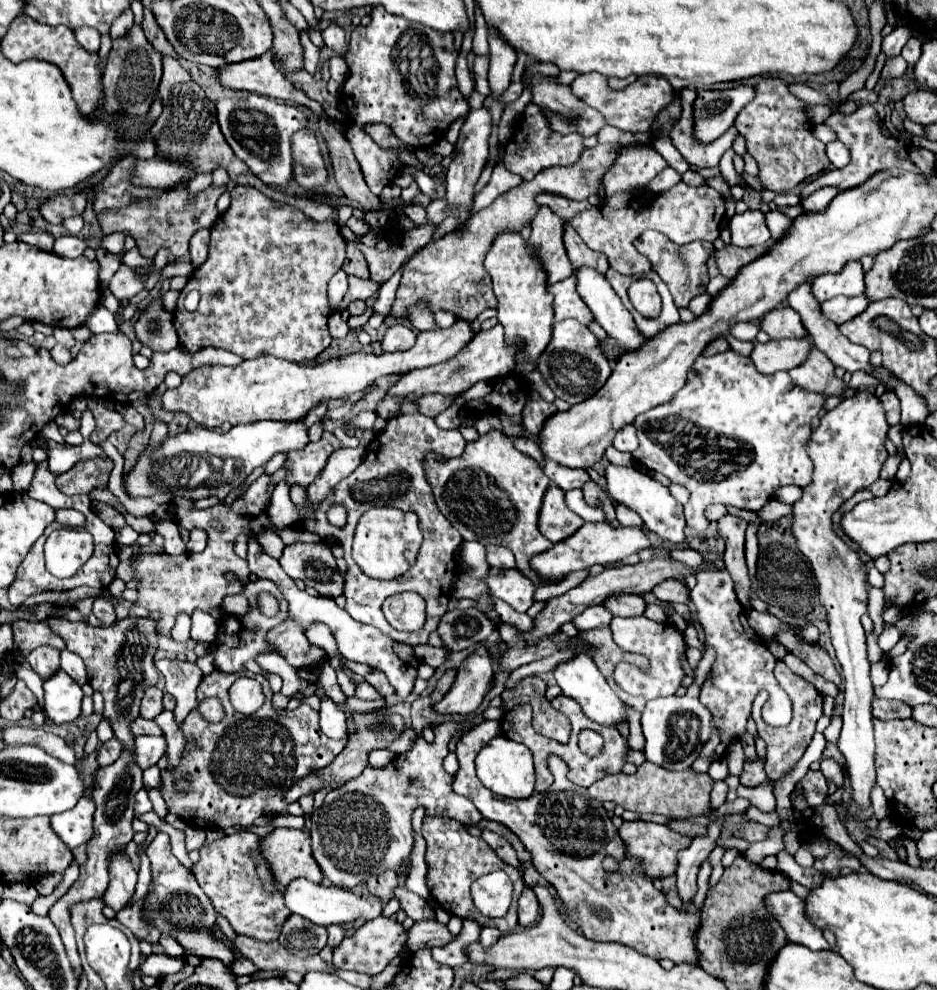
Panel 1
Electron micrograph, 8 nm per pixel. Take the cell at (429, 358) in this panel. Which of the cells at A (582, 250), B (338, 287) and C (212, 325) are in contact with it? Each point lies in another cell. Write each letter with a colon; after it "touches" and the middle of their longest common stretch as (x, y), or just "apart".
A: apart
B: apart
C: touches (278, 357)

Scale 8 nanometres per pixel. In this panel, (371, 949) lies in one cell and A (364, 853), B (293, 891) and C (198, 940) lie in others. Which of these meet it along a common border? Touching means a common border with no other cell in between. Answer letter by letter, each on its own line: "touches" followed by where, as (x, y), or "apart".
A: apart
B: touches (374, 918)
C: apart

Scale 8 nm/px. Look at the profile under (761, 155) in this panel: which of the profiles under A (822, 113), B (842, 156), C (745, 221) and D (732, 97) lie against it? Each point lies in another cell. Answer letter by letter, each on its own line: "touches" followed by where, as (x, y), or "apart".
A: touches (808, 116)
B: touches (827, 156)
C: apart
D: touches (745, 105)

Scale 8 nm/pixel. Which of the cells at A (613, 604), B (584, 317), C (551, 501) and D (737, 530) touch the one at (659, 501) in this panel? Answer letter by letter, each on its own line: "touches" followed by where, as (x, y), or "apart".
A: apart
B: apart
C: apart
D: apart

